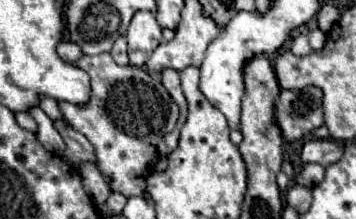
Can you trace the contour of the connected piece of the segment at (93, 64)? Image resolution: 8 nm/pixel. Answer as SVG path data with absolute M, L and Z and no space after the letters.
M100 53L100 55L84 55L78 65L90 75L92 79L92 99L88 105L60 105L64 119L78 131L82 133L96 149L96 165L102 171L106 179L110 179L110 189L124 193L126 197L142 195L146 191L146 179L150 175L150 163L158 157L156 145L160 139L170 133L180 117L180 109L174 103L174 99L168 95L168 91L142 69L134 65L120 67L114 63L110 53Z

